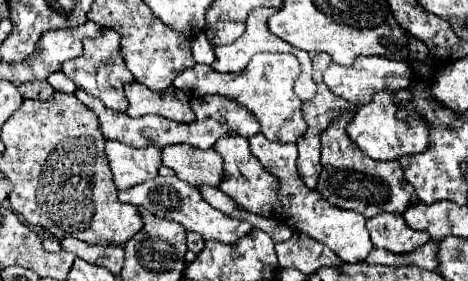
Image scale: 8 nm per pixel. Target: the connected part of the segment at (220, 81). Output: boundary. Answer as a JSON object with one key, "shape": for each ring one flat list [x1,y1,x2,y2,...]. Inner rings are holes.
{"shape":[[262,52,250,58,246,70,240,70,238,74,222,74,216,72,212,66,206,64,194,64,192,68,186,68,176,80,174,86,184,90,190,98,206,96,206,94,224,94,228,98,234,98,242,106,246,106,250,112,256,114,262,126,262,134,268,140,288,144,296,142,306,132,306,122,302,118,302,102,294,92,294,78,300,72,300,64,294,54,270,54]]}

